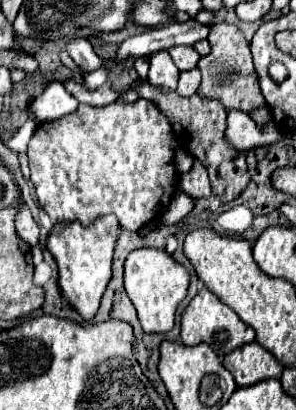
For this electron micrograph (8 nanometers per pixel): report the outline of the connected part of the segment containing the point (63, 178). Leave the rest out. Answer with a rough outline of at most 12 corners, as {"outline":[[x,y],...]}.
{"outline":[[151,101],[79,103],[27,155],[53,223],[137,231],[173,199]]}

